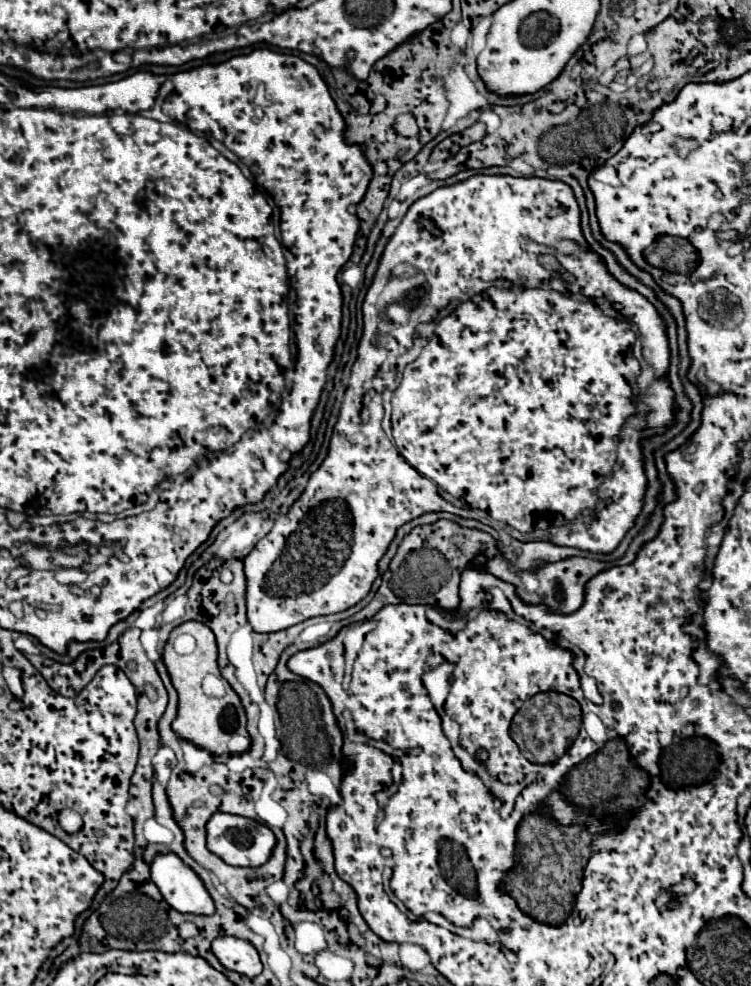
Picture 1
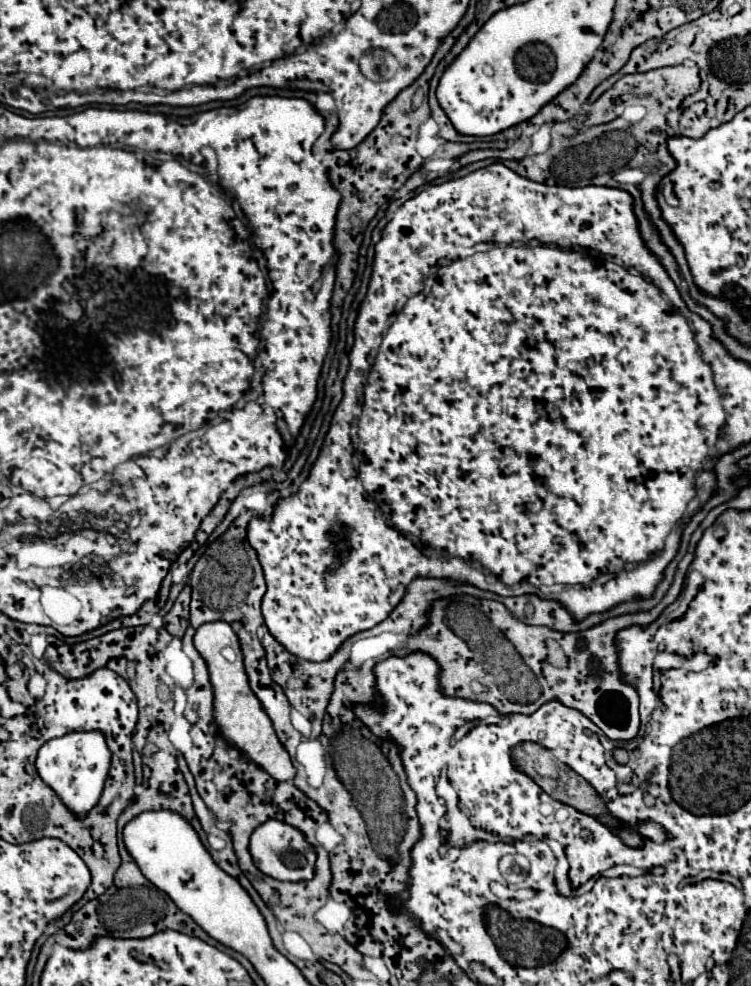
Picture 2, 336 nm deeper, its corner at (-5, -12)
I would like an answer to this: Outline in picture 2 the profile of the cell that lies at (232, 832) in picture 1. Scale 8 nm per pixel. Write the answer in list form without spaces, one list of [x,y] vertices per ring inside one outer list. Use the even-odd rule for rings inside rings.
[[[268,820],[254,830],[254,834],[250,838],[250,854],[256,862],[256,868],[276,880],[302,882],[302,880],[314,878],[314,870],[316,870],[314,868],[314,864],[316,864],[314,846],[306,842],[306,836],[298,828],[294,828],[282,820]]]

